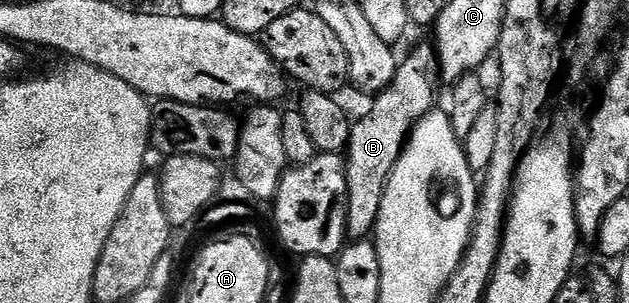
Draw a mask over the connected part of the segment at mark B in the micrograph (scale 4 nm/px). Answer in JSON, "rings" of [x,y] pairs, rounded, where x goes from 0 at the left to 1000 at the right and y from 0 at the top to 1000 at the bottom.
{"rings":[[[687,142],[669,145],[650,188],[631,215],[625,267],[591,320],[593,347],[576,396],[561,396],[561,426],[552,492],[552,746],[556,795],[579,792],[595,776],[603,680],[609,667],[609,627],[618,597],[628,535],[634,535],[644,495],[658,409],[690,366],[695,330],[695,277],[701,264],[701,221],[695,165]]]}

